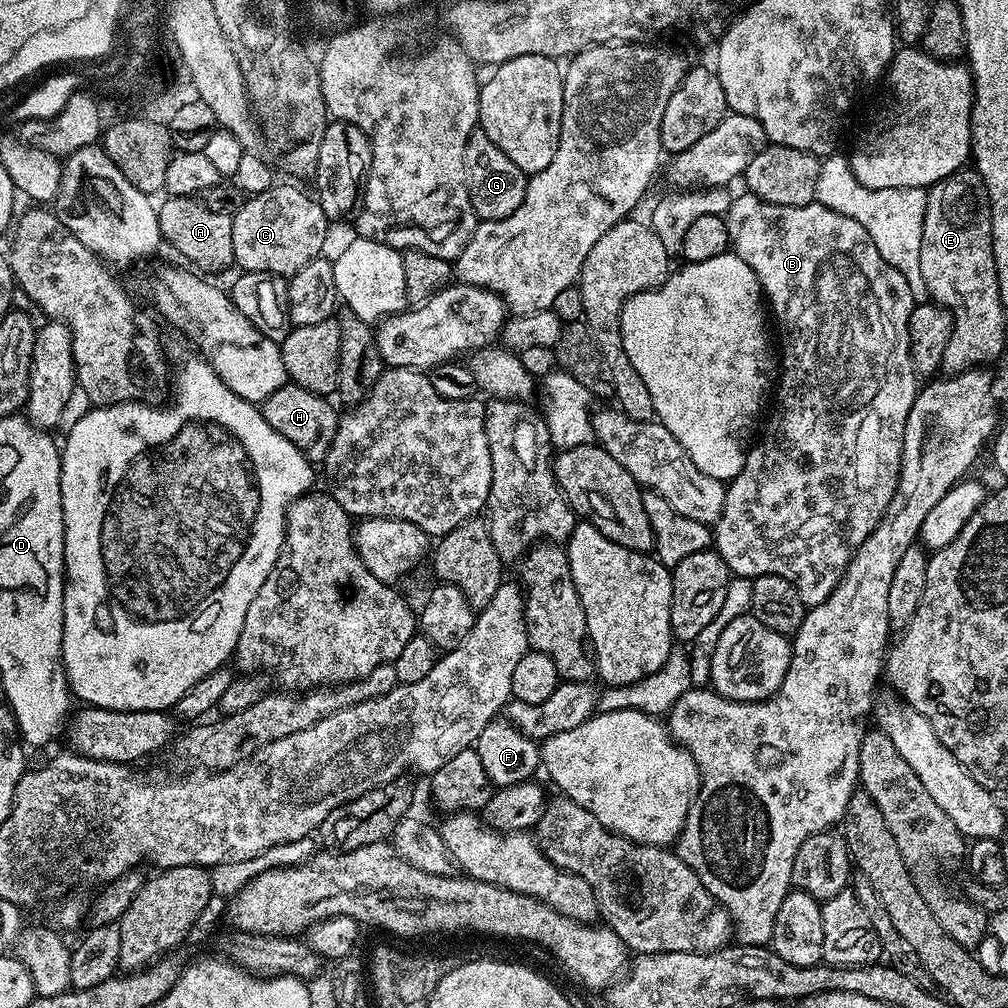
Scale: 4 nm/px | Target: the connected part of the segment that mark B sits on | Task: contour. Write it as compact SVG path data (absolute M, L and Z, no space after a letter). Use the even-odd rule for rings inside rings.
M737 195L733 199L726 213L728 243L731 251L754 270L760 283L761 293L770 305L771 315L772 312L776 315L776 324L780 327L780 348L784 351L784 369L780 372L780 389L776 392L776 409L773 410L772 417L768 420L768 429L765 430L764 437L757 444L755 441L747 449L742 470L733 480L727 481L724 509L714 525L714 548L726 562L728 571L733 577L755 578L766 574L781 576L794 586L794 590L798 590L798 598L802 598L804 605L811 606L826 602L826 598L830 598L830 594L839 586L840 579L844 576L844 569L852 561L852 555L856 553L858 546L862 546L862 542L866 542L868 535L876 529L878 522L884 517L885 510L890 506L890 498L894 498L894 490L898 486L900 477L900 459L904 445L906 418L910 414L910 406L916 397L918 382L892 382L892 388L884 386L884 390L876 396L872 410L858 418L848 420L848 418L842 418L842 414L834 410L834 408L838 408L840 358L848 358L848 350L856 350L856 342L860 342L860 338L864 338L864 332L874 330L874 328L866 328L866 326L884 326L884 322L888 320L882 312L880 300L878 300L874 286L872 286L870 278L866 276L866 272L892 272L896 267L891 262L884 260L882 254L878 254L878 246L874 246L874 242L868 237L866 230L862 226L858 226L858 222L854 222L854 218L838 214L815 202L806 206L772 205L754 195L743 195ZM846 444L852 448L848 462L846 462Z

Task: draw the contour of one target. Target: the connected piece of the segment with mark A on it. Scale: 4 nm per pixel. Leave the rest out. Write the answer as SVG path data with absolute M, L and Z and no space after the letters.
M168 196L164 201L159 201L156 213L163 243L181 252L189 260L189 265L197 264L192 265L197 269L205 268L208 272L231 269L234 264L232 216L216 208L207 208L200 200L203 199L196 196Z

